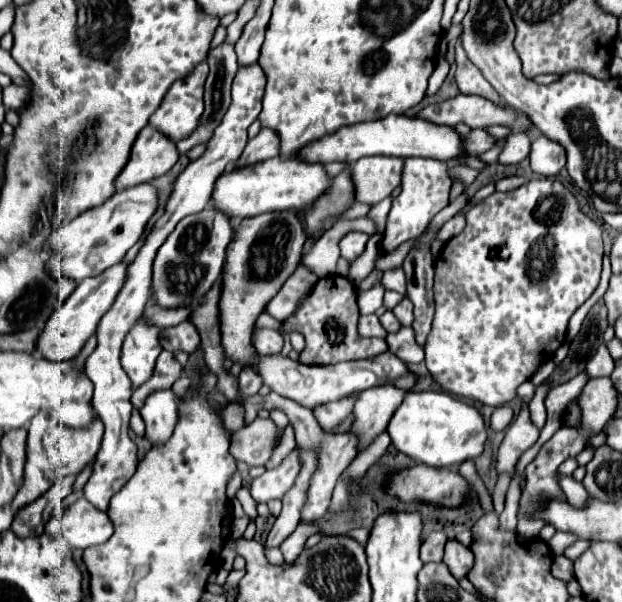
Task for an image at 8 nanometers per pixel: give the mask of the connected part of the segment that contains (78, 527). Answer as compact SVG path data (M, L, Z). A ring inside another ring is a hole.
M86 498L70 504L62 514L62 536L72 548L84 550L104 544L112 532L112 520L108 514L94 508Z

